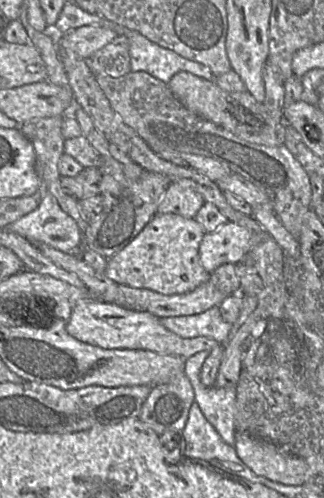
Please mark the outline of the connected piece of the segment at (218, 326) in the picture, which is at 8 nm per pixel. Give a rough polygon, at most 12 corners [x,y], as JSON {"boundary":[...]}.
{"boundary":[[219,306],[200,314],[159,319],[182,338],[204,336],[221,345],[233,326]]}

